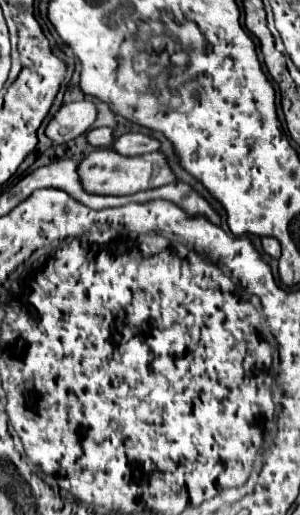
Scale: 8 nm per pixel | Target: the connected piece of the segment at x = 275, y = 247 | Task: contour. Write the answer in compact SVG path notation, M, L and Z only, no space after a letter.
M262 238L262 250L276 260L280 258L280 242L276 238Z

